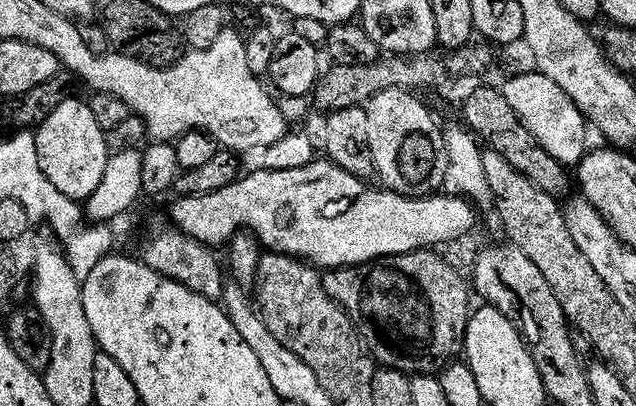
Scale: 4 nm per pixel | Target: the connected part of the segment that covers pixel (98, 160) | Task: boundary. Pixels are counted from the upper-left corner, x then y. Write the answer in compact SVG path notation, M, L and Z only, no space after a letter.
M73 98L55 106L52 115L35 131L37 160L41 171L58 192L77 202L85 202L100 186L110 151L105 131L97 124L87 101Z

